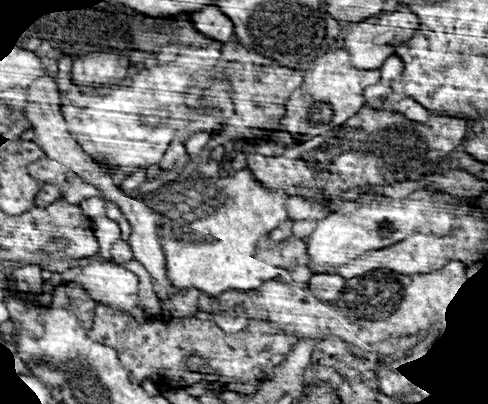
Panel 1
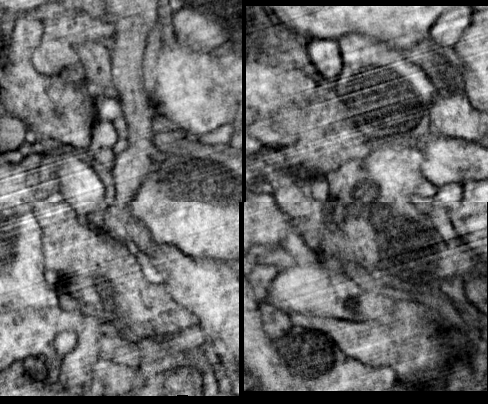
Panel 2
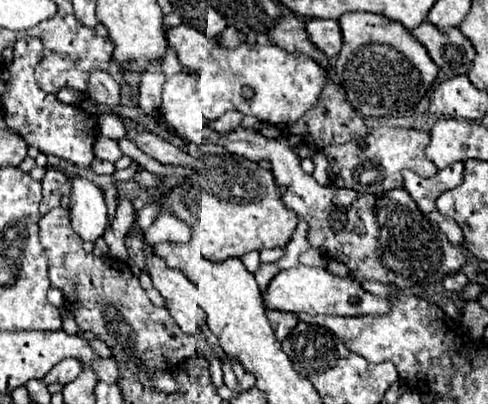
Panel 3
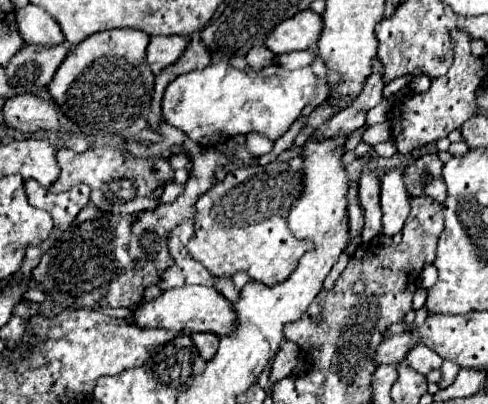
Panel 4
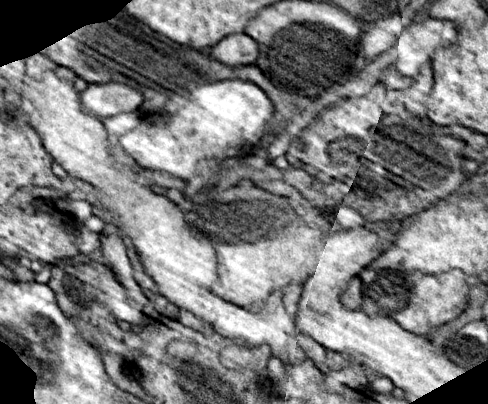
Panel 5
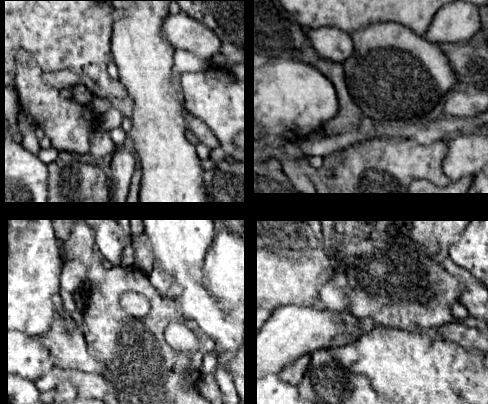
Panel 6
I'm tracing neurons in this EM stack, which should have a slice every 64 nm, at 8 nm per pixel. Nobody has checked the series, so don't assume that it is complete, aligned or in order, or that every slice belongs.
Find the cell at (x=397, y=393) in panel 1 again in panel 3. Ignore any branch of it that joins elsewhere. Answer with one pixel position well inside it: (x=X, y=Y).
(x=248, y=403)

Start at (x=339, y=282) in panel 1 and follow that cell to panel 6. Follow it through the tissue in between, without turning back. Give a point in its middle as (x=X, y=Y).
(x=292, y=376)

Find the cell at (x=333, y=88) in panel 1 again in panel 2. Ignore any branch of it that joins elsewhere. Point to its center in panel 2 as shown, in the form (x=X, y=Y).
(x=382, y=182)

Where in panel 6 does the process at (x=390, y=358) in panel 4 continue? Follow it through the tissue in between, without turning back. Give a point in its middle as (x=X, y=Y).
(x=66, y=339)

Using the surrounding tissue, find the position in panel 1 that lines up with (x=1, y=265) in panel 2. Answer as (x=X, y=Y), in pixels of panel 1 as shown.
(x=100, y=402)

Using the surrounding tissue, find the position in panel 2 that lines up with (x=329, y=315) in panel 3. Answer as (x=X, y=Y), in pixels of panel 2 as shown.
(x=326, y=318)

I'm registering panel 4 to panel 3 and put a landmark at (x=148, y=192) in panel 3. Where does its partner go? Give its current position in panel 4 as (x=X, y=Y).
(x=338, y=176)

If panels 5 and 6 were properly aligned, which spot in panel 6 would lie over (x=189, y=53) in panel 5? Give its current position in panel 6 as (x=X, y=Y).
(x=289, y=22)

